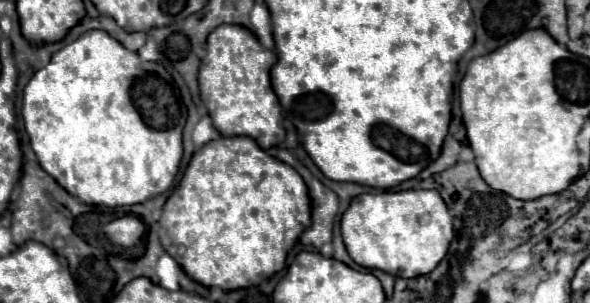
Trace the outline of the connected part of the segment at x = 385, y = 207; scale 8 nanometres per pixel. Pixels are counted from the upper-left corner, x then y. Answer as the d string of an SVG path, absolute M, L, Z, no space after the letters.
M426 189L358 195L342 215L340 231L350 257L358 265L380 269L394 277L430 273L442 261L454 237L446 203L438 191Z

